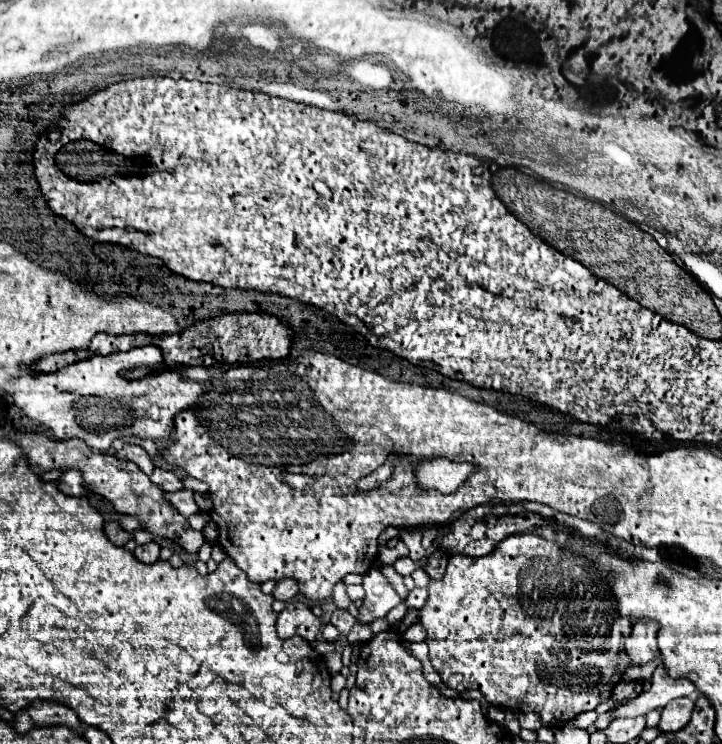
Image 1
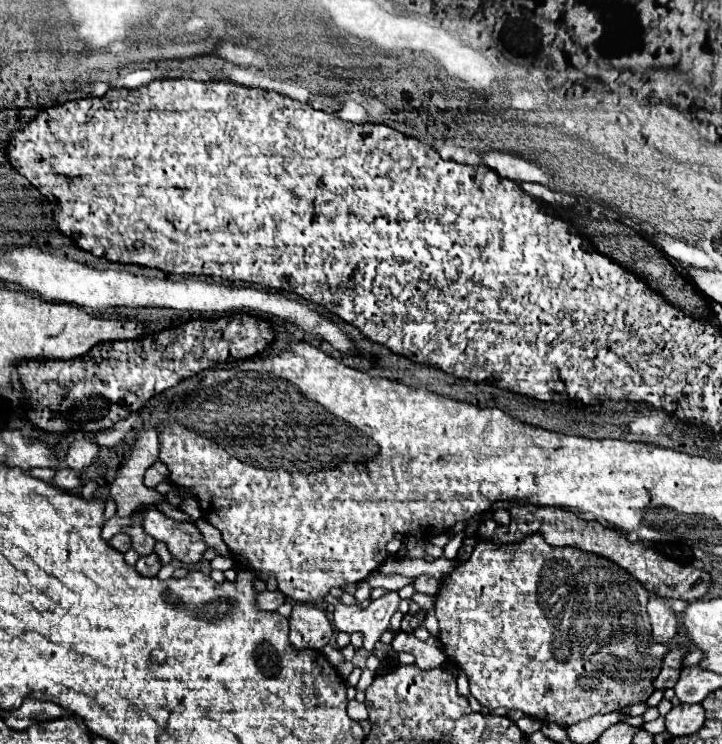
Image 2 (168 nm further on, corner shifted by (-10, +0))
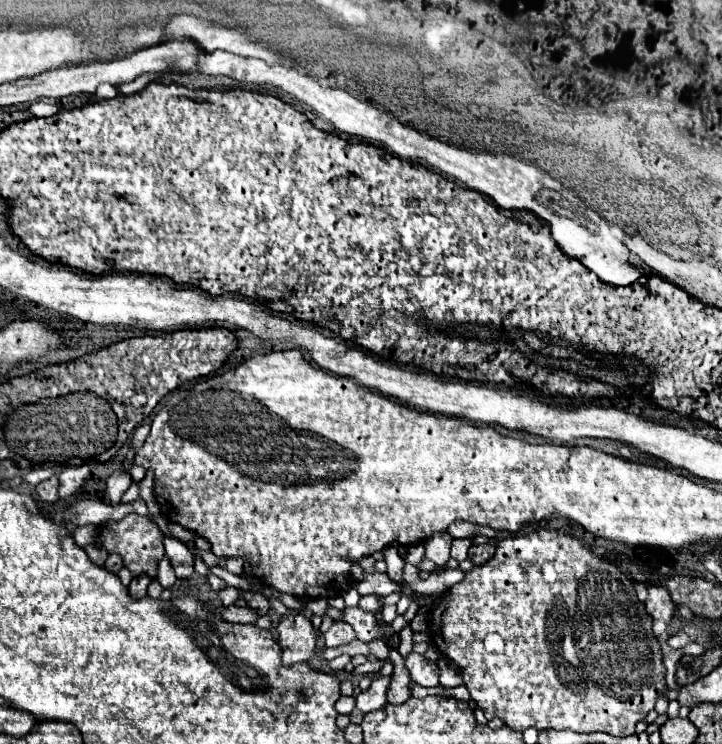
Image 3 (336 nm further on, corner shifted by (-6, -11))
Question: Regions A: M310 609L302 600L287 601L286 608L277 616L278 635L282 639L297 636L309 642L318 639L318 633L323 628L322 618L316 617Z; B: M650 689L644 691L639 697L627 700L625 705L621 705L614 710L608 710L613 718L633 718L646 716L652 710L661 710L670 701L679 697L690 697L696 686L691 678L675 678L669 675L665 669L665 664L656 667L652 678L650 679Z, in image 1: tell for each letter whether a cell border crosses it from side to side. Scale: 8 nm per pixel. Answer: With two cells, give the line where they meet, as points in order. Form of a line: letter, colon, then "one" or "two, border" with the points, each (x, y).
A: one
B: one

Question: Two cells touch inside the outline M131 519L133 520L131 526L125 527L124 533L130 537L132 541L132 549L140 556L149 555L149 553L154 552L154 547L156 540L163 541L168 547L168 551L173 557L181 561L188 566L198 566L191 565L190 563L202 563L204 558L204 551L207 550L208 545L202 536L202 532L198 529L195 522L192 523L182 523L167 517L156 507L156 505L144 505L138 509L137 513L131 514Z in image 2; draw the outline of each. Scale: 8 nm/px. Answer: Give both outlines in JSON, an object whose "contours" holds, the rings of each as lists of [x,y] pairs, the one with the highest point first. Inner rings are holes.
{"contours":[[[[151,504],[140,507],[137,513],[139,518],[141,518],[141,524],[146,530],[146,533],[158,541],[163,541],[166,547],[168,547],[170,554],[172,554],[176,560],[188,566],[198,566],[191,565],[190,563],[198,563],[198,561],[202,563],[202,561],[204,561],[204,551],[207,550],[208,545],[206,545],[202,532],[198,529],[197,525],[195,525],[195,522],[182,523],[171,519],[171,517],[164,515],[156,505]]],[[[138,513],[131,514],[131,519],[133,520],[131,526],[125,527],[123,532],[127,533],[127,536],[130,537],[132,549],[136,553],[139,553],[140,556],[153,553],[156,539],[146,533],[146,530],[142,527],[141,518],[139,518]]]]}

